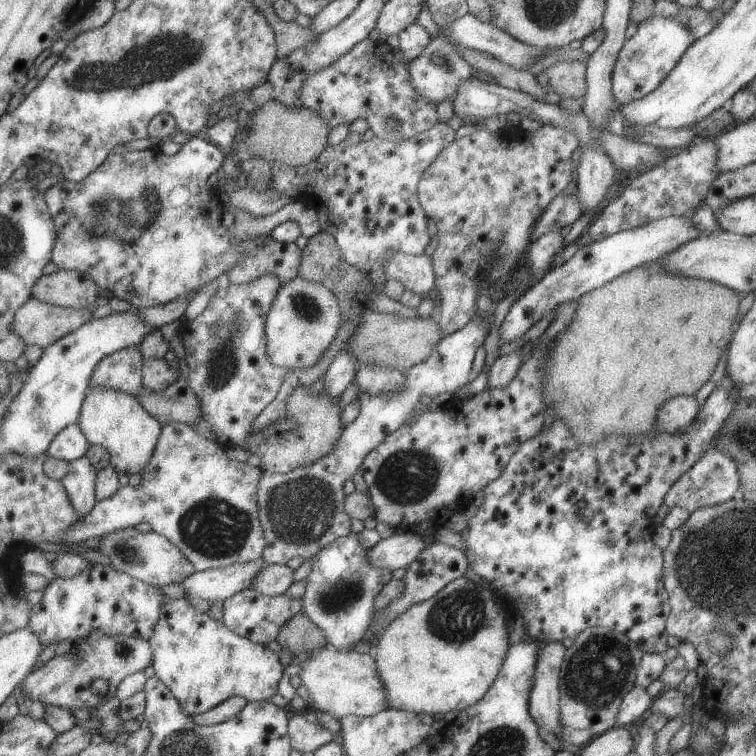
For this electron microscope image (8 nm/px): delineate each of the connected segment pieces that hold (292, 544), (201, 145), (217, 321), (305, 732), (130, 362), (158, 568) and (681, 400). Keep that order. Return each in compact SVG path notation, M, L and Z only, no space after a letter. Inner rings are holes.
M483 318L471 319L461 330L442 337L423 362L403 373L405 384L397 392L371 396L358 390L355 400L360 409L356 418L342 430L333 448L311 466L272 475L261 473L255 496L265 541L260 558L265 565L285 564L293 556L307 560L327 544L331 544L335 538L341 538L350 532L349 524L352 519L344 510L343 482L355 474L370 450L405 422L421 396L453 393L470 382L475 350L485 342L489 329L489 324Z
M188 136L182 144L180 150L173 155L164 155L159 148L145 149L138 151L129 151L119 154L108 154L105 160L92 170L80 182L68 182L63 178L58 179L55 185L47 188L43 192L43 198L51 215L53 226L55 227L55 242L50 254L50 261L57 266L59 270L74 270L91 278L98 286L100 293L105 295L115 294L117 298L133 304L135 309L149 308L152 306L162 305L179 296L190 296L198 288L207 284L210 280L224 277L229 272L241 256L251 252L255 246L259 246L263 240L269 240L270 234L263 234L257 238L247 238L247 240L238 240L233 242L231 232L221 226L221 215L223 214L222 199L220 192L209 187L207 178L216 170L219 170L225 154L222 150L211 141L204 138Z
M263 274L247 284L231 285L224 282L218 287L217 292L211 294L205 310L199 316L193 320L180 320L177 332L184 349L182 370L185 380L187 380L187 386L191 388L191 392L195 394L197 402L201 406L201 419L198 422L193 422L191 428L199 436L203 436L205 440L217 444L224 450L234 446L243 448L245 440L249 436L249 427L253 419L275 398L285 374L294 371L273 366L265 354L266 314L269 312L269 307L274 302L280 286L279 278L273 274Z
M294 715L288 720L288 735L293 750L300 754L313 752L321 745L333 742L333 734L321 725L308 722L303 715Z
M138 346L113 352L98 362L89 378L88 388L101 386L130 395L141 392L141 388L144 388L141 384L143 359Z
M135 527L121 528L102 535L99 537L97 551L109 559L117 572L125 573L153 587L180 583L194 571L189 560L167 538L153 531L140 532Z
M694 395L669 398L659 406L653 427L667 434L672 434L674 429L688 427L699 410L697 406Z

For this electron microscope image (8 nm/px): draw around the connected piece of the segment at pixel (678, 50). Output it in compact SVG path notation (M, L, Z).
M652 14L645 22L638 24L635 34L625 40L613 64L611 82L614 100L619 106L626 105L653 92L693 41L691 32L675 18L663 18Z

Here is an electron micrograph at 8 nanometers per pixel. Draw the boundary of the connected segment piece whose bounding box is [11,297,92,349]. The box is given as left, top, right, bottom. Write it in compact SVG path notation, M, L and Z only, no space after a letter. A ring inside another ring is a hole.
M29 297L13 315L11 330L24 344L44 349L92 319L91 310L43 304Z

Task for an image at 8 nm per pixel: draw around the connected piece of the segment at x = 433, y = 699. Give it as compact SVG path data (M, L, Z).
M461 576L448 582L441 590L438 590L427 600L418 602L407 608L403 614L399 614L399 616L383 630L383 634L379 636L379 642L373 650L372 655L374 657L377 674L379 674L379 680L381 680L383 690L385 690L388 708L407 710L415 714L445 714L445 712L449 712L449 710L460 711L469 708L469 706L473 706L475 702L481 700L483 694L487 692L487 689L495 680L495 676L497 676L503 664L503 660L505 660L507 648L509 648L507 630L505 628L505 621L503 620L503 610L501 609L499 600L495 597L497 596L495 596L495 594L493 596L493 590L489 586L483 586Z

